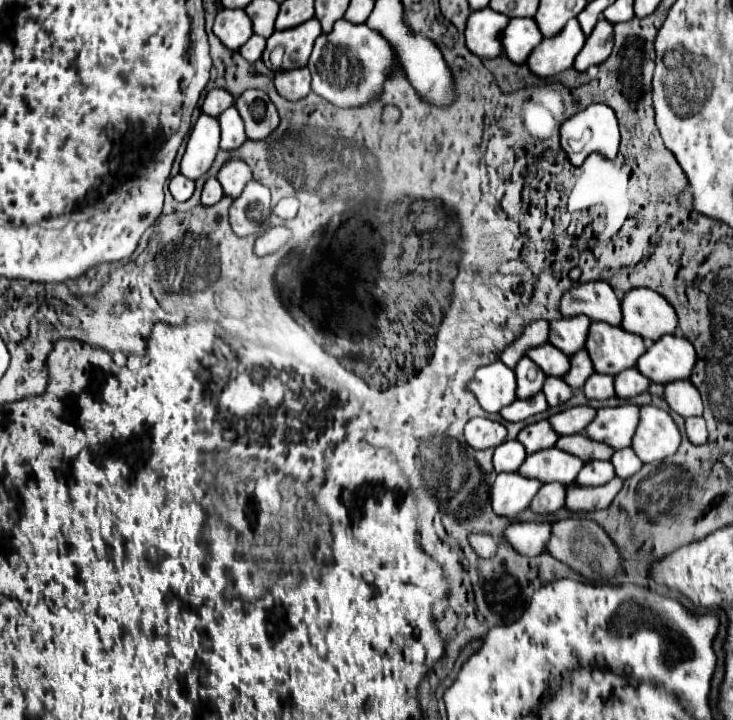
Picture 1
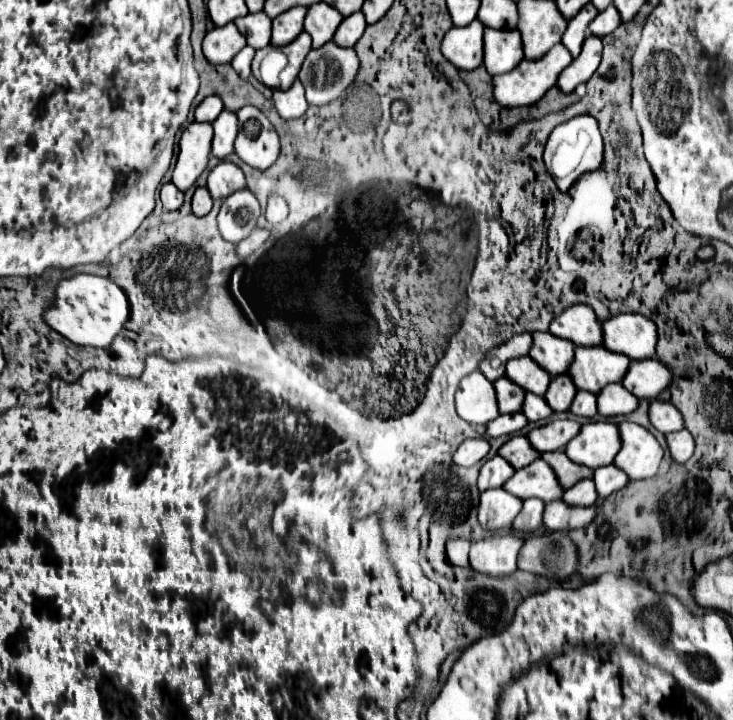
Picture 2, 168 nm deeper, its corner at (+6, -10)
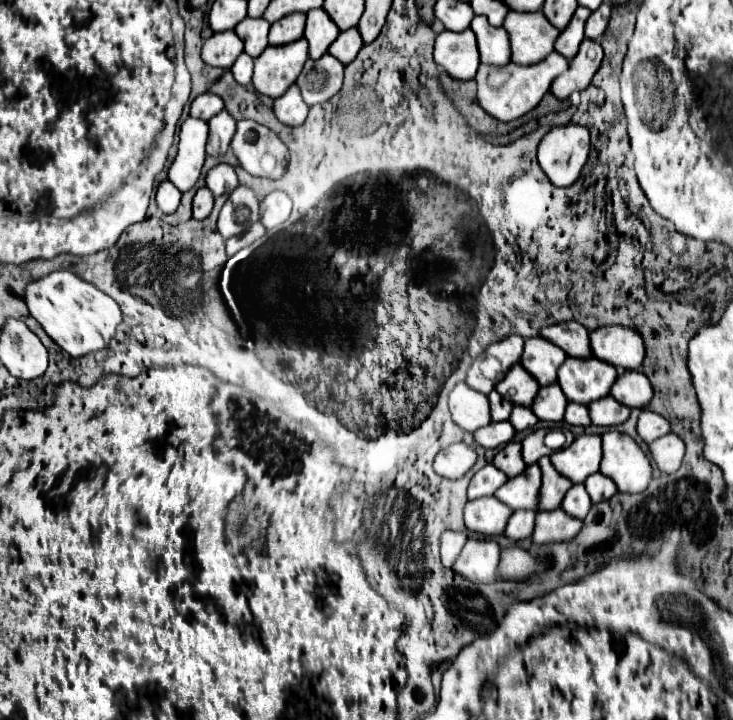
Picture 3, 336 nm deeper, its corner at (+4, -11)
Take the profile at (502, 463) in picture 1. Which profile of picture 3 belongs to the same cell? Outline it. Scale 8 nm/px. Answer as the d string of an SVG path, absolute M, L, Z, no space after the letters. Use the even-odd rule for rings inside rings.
M486 464L482 470L478 470L468 486L468 500L476 500L476 498L484 498L484 496L492 496L504 482L506 482L506 474L500 472L498 468L494 468L492 464Z

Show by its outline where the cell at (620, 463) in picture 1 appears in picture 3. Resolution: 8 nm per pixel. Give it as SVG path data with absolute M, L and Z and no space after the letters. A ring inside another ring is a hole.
M600 472L588 476L586 482L584 482L584 486L586 486L586 492L590 494L590 498L592 498L594 504L604 502L604 500L612 498L618 492L618 488L614 488L614 482L606 480L606 476L602 476Z

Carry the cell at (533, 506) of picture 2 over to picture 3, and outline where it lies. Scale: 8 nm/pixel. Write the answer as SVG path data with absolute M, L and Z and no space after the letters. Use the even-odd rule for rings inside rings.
M518 510L518 512L512 512L508 524L506 524L506 530L504 530L504 536L512 542L518 542L518 540L524 540L532 534L534 530L534 518L536 518L536 512L534 510Z

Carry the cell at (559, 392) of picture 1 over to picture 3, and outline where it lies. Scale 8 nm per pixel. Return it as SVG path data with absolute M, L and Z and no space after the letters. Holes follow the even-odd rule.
M514 408L512 414L510 414L510 418L508 418L508 422L514 426L516 432L522 432L526 428L536 426L538 418L530 412L530 408Z

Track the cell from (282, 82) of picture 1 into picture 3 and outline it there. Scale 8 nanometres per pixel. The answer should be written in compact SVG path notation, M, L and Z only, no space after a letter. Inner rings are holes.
M292 84L286 94L282 94L280 98L274 100L274 114L276 118L286 124L286 126L300 126L306 120L308 114L308 106L300 96L300 88L296 84Z

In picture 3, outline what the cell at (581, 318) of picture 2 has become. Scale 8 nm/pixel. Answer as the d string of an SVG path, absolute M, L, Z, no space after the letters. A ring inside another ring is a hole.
M562 322L562 324L546 326L540 330L538 336L552 342L558 348L562 348L566 352L566 356L590 358L588 330L582 328L582 324L578 324L578 322Z

